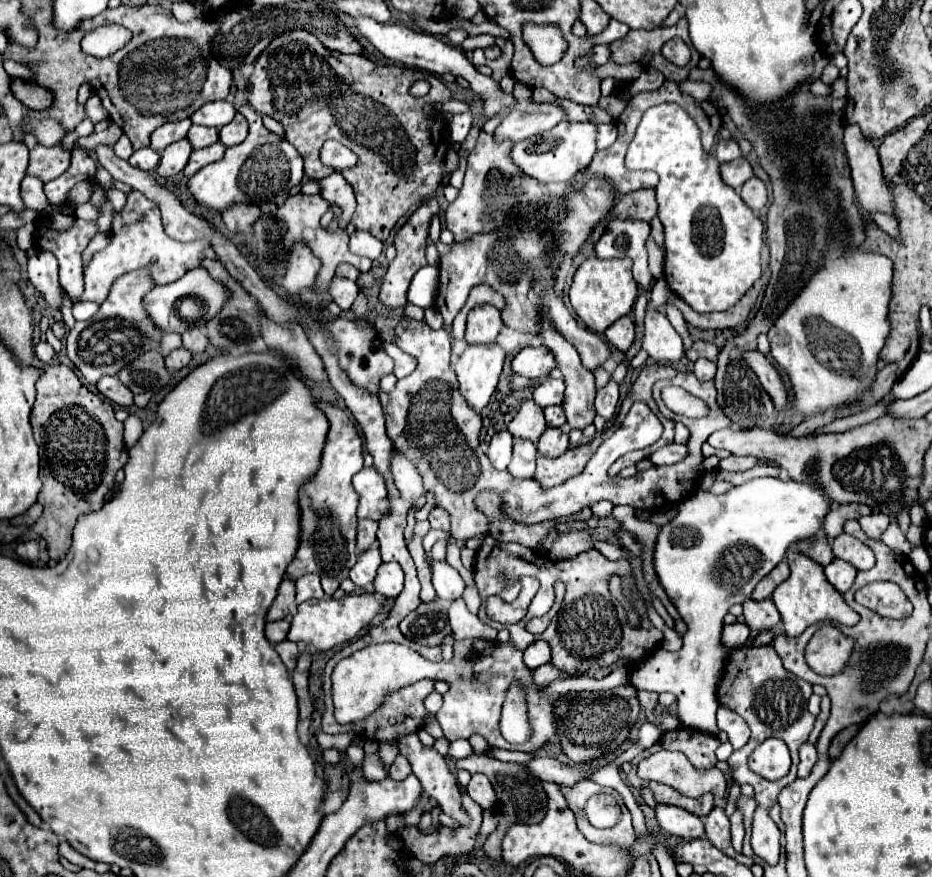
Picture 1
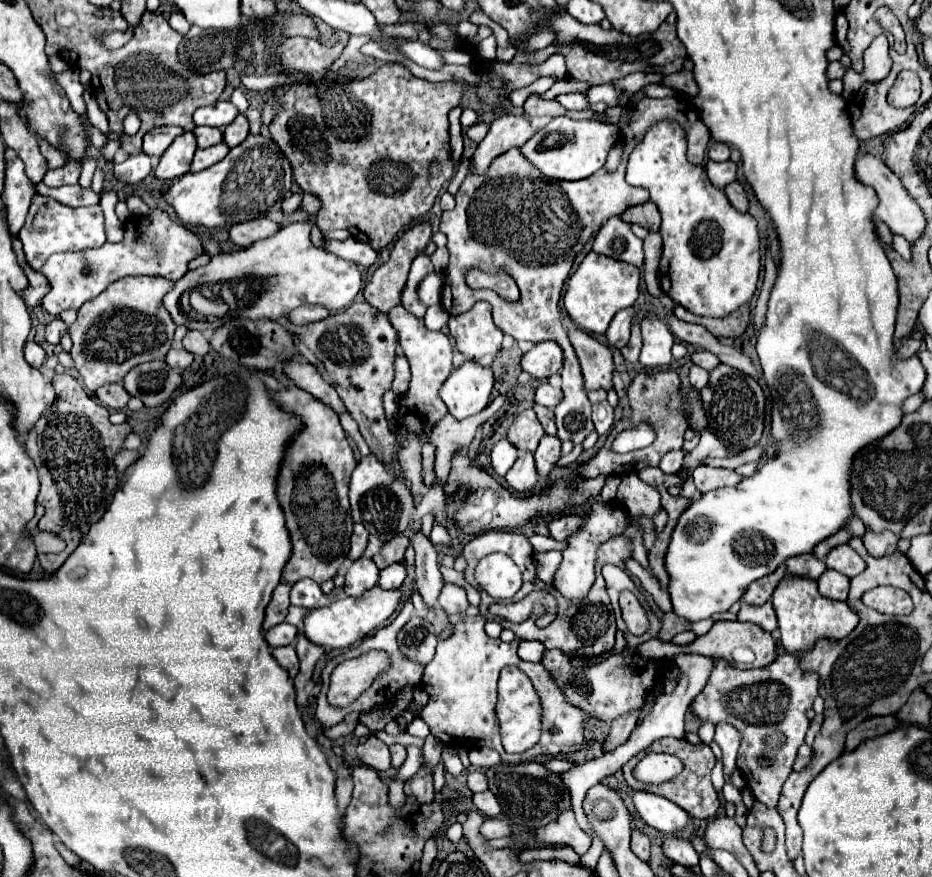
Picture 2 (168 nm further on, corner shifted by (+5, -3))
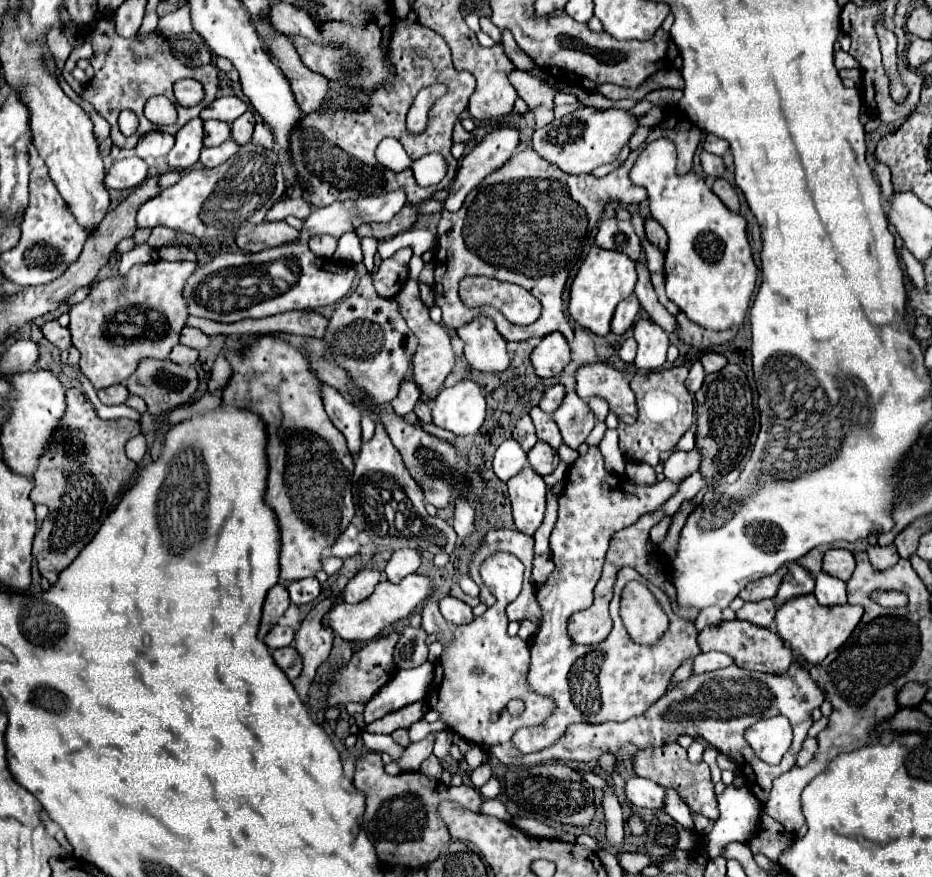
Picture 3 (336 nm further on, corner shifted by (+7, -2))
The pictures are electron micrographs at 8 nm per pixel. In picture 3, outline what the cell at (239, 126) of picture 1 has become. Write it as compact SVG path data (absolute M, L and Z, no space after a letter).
M251 111L243 113L239 119L233 121L231 125L231 139L239 145L245 145L251 141L251 135L253 135L253 125L255 125L255 117Z

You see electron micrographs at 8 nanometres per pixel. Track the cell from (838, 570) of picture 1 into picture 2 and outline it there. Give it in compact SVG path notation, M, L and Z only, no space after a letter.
M825 570L817 580L819 594L831 600L847 600L849 592L849 578L839 574L837 570Z

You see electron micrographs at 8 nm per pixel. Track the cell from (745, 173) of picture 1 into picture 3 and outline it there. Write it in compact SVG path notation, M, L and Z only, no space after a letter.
M701 153L701 165L703 165L703 171L709 175L709 177L715 177L719 179L725 171L725 165L723 165L723 159L717 157L717 155L711 155L711 153Z

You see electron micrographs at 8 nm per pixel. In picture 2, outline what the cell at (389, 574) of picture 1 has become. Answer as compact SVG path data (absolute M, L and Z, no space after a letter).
M397 562L397 564L383 568L379 574L379 586L381 588L375 586L369 592L361 594L359 598L343 598L343 600L337 600L325 608L317 608L317 610L309 612L305 622L303 622L303 632L309 636L309 640L315 640L315 644L321 644L327 650L347 648L347 646L367 638L381 622L385 622L397 610L397 606L403 598L401 586L403 586L405 578L407 578L405 564Z

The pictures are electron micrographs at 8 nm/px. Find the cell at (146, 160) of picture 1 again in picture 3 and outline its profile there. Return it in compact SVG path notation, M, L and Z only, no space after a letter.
M139 157L119 159L105 175L107 189L133 189L147 177L147 163Z

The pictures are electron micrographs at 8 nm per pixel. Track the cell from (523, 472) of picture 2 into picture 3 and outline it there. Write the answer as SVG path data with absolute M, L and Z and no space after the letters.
M523 467L523 471L507 481L509 499L513 507L515 527L533 535L543 521L545 501L547 501L547 485L541 475L537 475L531 467Z

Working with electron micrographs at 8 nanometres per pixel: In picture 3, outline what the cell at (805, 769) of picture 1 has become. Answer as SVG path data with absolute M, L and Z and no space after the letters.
M807 737L805 743L803 743L803 747L801 747L801 751L799 751L799 755L797 755L797 765L799 765L799 767L807 765L807 763L813 759L815 751L817 751L817 739Z

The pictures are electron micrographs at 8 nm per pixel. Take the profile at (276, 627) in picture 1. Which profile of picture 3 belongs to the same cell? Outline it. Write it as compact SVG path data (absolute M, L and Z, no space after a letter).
M275 625L275 627L267 633L265 643L267 643L267 647L271 647L271 649L279 649L279 647L287 647L287 645L291 645L293 637L295 637L295 631L293 631L291 627Z

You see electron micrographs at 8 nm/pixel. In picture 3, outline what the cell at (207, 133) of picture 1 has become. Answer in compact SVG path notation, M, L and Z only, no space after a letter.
M205 121L205 135L203 135L203 145L205 147L215 147L221 145L225 139L229 139L231 127L223 121Z

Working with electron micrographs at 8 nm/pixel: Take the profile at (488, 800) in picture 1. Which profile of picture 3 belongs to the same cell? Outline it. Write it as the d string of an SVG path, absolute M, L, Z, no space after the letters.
M483 763L483 765L477 767L475 771L471 771L471 781L473 781L473 785L475 785L477 789L483 787L489 779L491 779L491 767L489 767L487 763Z

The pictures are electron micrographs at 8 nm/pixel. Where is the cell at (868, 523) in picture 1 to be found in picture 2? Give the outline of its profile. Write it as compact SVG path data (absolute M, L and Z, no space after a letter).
M869 530L865 536L863 536L863 544L867 548L867 552L875 558L881 558L885 554L893 554L897 550L897 542L899 538L893 534L893 532L873 532Z

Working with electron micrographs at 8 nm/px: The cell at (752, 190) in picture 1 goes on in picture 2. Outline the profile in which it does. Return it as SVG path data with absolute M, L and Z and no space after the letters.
M733 182L733 184L727 184L723 188L725 196L729 198L729 202L733 204L733 208L737 208L739 212L747 212L747 196L745 196L745 190L739 182Z

